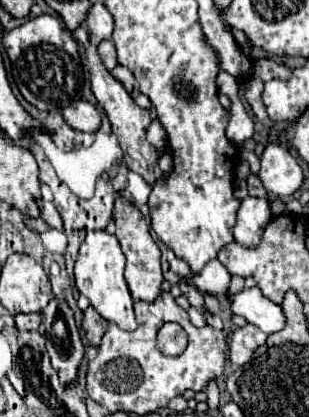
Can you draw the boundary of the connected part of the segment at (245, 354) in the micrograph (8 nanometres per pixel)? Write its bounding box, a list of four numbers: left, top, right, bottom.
[229,324,267,366]

